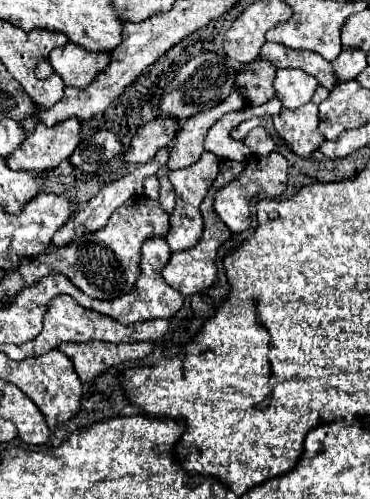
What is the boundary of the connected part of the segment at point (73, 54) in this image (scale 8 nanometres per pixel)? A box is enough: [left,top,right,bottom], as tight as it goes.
[50,42,110,86]

